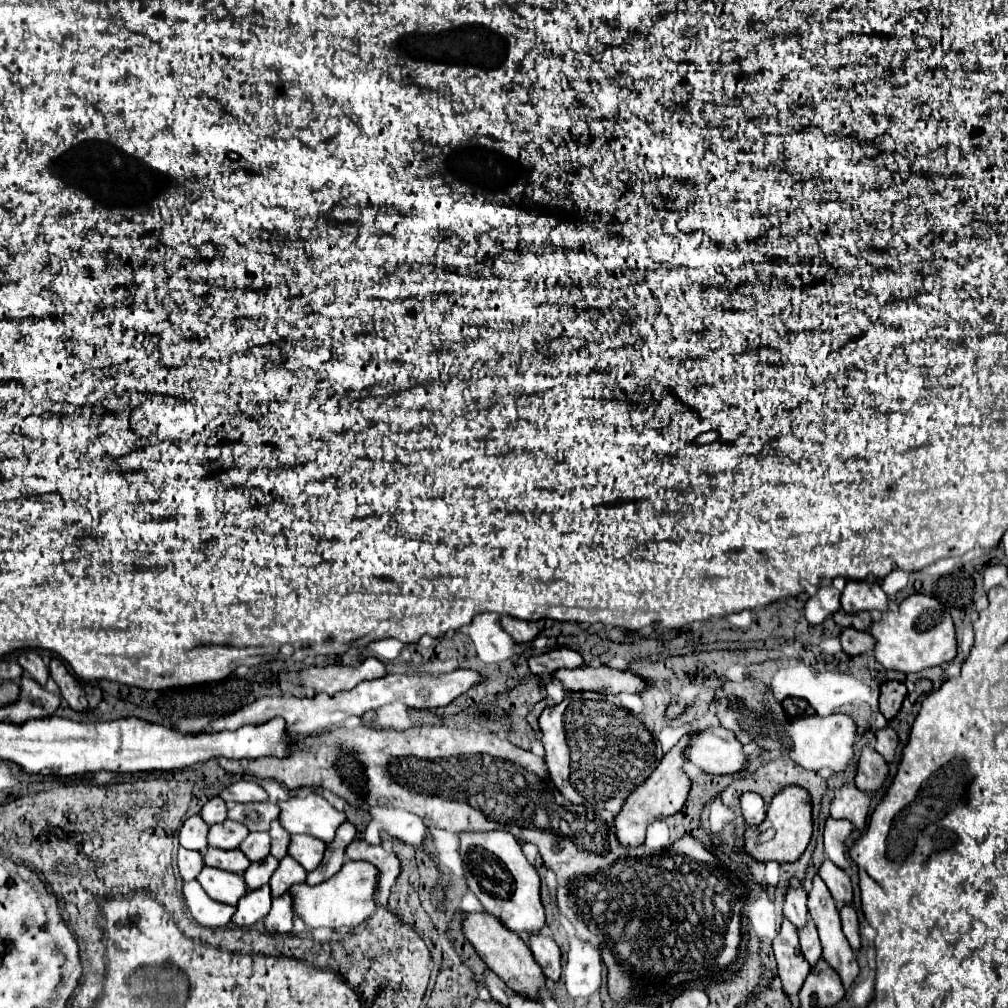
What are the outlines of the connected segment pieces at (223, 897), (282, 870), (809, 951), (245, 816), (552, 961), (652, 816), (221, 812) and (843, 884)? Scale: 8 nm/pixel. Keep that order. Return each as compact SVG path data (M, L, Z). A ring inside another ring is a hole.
M204 868L198 878L196 878L202 888L206 890L206 894L210 898L214 898L216 902L222 904L236 904L244 894L246 894L246 886L244 886L244 878L226 870L218 870L218 868Z
M284 856L268 884L270 884L272 896L276 898L276 896L282 896L284 892L288 892L294 884L300 884L304 880L306 880L306 870L294 858Z
M808 920L808 926L804 930L798 932L800 934L800 946L802 946L802 954L808 960L810 966L816 966L818 960L822 958L822 946L818 940L818 930L814 926L812 920Z
M248 802L248 804L234 804L228 810L228 818L234 822L244 824L250 832L268 830L270 822L276 820L280 814L278 804L274 802Z
M544 934L528 936L528 940L530 940L530 948L534 950L532 954L534 954L536 962L540 962L546 978L558 982L560 972L562 972L562 954L560 954L558 944Z
M688 732L686 736L682 736L680 742L668 754L664 754L658 768L652 772L652 776L646 782L642 782L628 796L624 808L616 816L616 836L620 838L622 846L638 846L638 844L642 844L644 836L646 836L646 828L648 828L650 822L662 820L662 818L672 816L678 810L682 810L682 806L684 806L684 802L688 798L688 792L690 792L690 778L682 770L682 764L686 762L684 750L688 748L692 736L694 736L694 732Z
M216 796L216 798L210 798L204 806L202 806L202 810L200 810L200 816L204 818L204 822L208 824L208 826L212 826L212 824L218 824L218 822L224 822L226 820L226 802L220 798L220 796Z
M826 860L820 866L818 874L824 880L824 884L828 886L828 890L832 892L838 908L852 906L852 884L850 884L850 878L848 878L848 874L844 870L840 870L830 860Z

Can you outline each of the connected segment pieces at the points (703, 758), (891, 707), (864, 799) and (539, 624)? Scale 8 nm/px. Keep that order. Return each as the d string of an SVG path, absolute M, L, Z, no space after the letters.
M710 726L692 742L692 750L688 750L688 760L700 766L706 774L738 774L748 766L748 756L742 750L742 742L732 734L732 730L726 730L722 726Z
M886 682L882 684L882 694L880 694L880 712L892 720L898 712L900 706L906 698L906 686L902 682Z
M846 784L836 792L832 806L830 806L832 818L850 820L858 830L864 830L866 818L870 814L870 796L860 792L854 784Z
M502 616L500 622L502 622L504 630L508 630L508 634L512 634L512 638L516 642L532 642L544 628L544 620L526 622L526 620L518 620L512 616Z

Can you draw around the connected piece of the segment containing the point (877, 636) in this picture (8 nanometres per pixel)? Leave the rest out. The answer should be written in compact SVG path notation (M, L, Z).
M910 594L900 603L898 612L884 612L878 622L872 622L868 632L876 640L876 660L888 670L898 670L904 674L920 672L924 668L946 664L956 656L952 616L936 598L926 594Z

